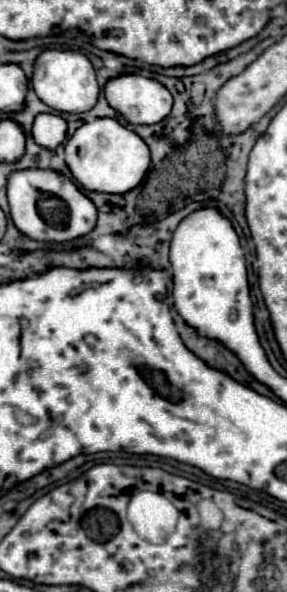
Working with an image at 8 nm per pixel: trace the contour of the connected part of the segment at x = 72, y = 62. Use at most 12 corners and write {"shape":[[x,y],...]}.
{"shape":[[48,49],[32,87],[56,111],[92,109],[100,93],[90,59]]}

